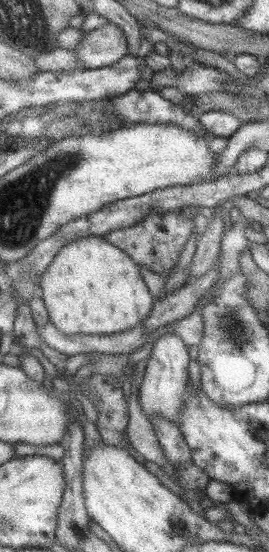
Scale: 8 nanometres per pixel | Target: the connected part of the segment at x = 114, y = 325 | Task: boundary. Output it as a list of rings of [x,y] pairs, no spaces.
[[[90,234],[65,244],[52,262],[39,276],[38,287],[44,303],[48,321],[52,322],[62,334],[116,334],[138,325],[151,311],[155,298],[140,277],[139,266],[117,246],[112,246],[104,235]]]

